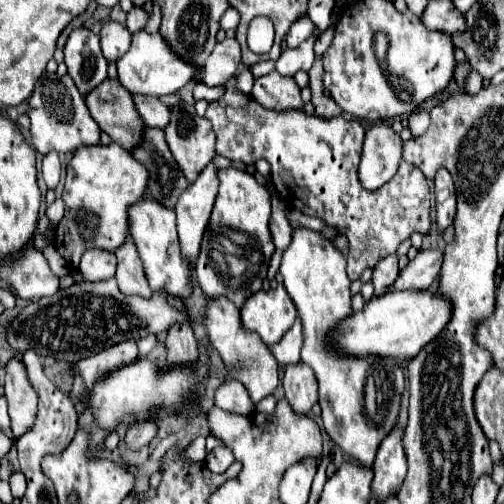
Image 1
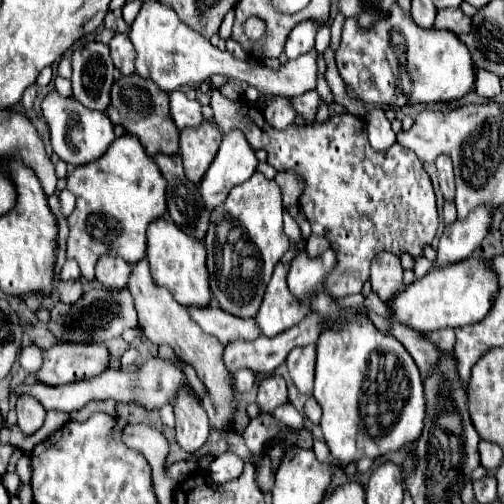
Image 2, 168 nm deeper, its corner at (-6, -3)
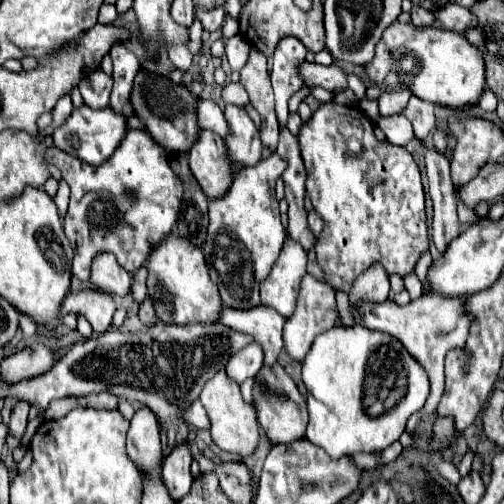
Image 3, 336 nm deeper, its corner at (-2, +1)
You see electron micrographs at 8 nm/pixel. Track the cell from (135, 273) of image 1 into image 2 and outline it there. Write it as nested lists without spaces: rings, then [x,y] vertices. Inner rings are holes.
[[[140,260],[138,264],[132,266],[128,288],[134,296],[134,306],[136,306],[140,328],[142,328],[144,336],[148,340],[152,340],[154,344],[168,344],[178,356],[182,356],[188,364],[194,366],[196,374],[200,376],[202,384],[206,386],[206,396],[200,402],[202,402],[204,412],[208,414],[208,422],[210,422],[212,430],[232,434],[240,400],[234,390],[232,374],[226,370],[226,366],[220,358],[222,344],[216,338],[210,338],[210,334],[202,332],[200,326],[196,322],[192,322],[188,310],[184,306],[180,306],[166,288],[160,288],[154,284],[154,280],[150,276],[150,266],[146,260]]]

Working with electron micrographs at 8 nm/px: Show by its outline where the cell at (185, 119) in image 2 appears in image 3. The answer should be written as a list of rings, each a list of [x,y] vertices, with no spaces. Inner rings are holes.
[[[198,98],[196,100],[196,118],[198,118],[198,126],[202,130],[212,130],[216,134],[220,134],[222,138],[226,136],[226,120],[224,120],[224,114],[222,110],[218,108],[218,104],[210,102],[210,100],[202,100]]]

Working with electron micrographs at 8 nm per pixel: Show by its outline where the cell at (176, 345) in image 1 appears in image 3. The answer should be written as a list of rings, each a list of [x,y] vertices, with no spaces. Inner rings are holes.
[[[180,442],[172,454],[166,456],[162,476],[164,482],[172,494],[172,498],[178,502],[178,498],[186,496],[192,484],[192,474],[190,474],[190,464],[192,464],[192,452],[188,448],[188,442]]]

